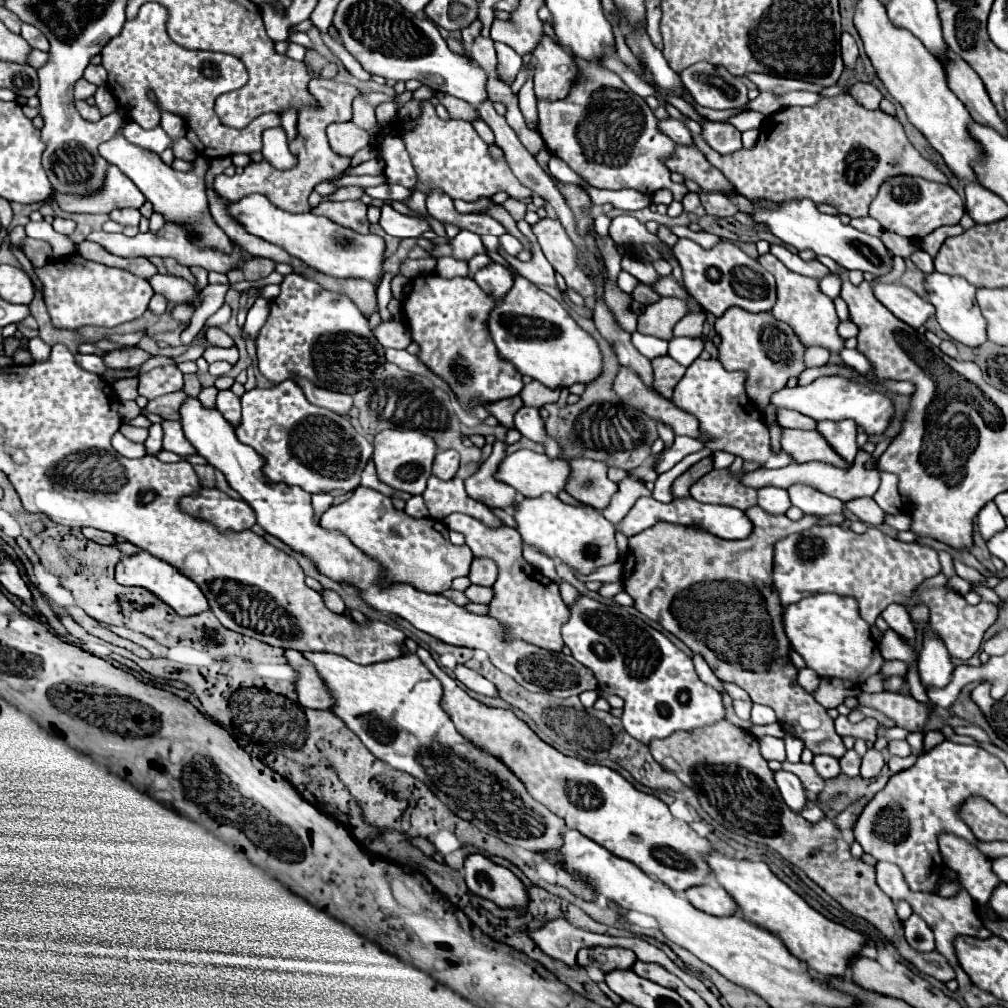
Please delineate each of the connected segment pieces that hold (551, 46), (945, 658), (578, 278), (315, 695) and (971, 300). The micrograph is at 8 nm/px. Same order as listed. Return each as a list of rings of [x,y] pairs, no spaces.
[[[546,35],[532,57],[536,63],[534,73],[536,97],[540,99],[566,97],[572,89],[570,81],[574,81],[574,73],[578,73],[578,69],[574,69],[574,59]]]
[[[926,627],[924,629],[924,647],[922,647],[922,653],[918,659],[918,673],[920,673],[920,681],[922,681],[924,689],[946,687],[946,683],[950,683],[952,671],[954,671],[954,667],[950,663],[950,655],[948,655],[944,643],[938,641],[936,637],[932,637],[930,627]]]
[[[540,219],[538,225],[532,227],[534,235],[538,237],[538,243],[542,245],[542,251],[556,273],[560,273],[568,287],[576,289],[582,297],[594,295],[594,283],[580,271],[576,265],[576,247],[562,229],[558,219]]]
[[[288,649],[284,655],[288,663],[300,673],[300,679],[296,681],[300,705],[310,709],[332,709],[334,697],[330,697],[330,691],[326,691],[322,685],[322,677],[318,677],[314,665],[310,665],[310,661],[306,661],[306,657],[294,649]]]
[[[942,273],[928,275],[924,287],[930,303],[936,307],[936,321],[950,339],[968,347],[978,347],[986,341],[986,319],[982,317],[976,303],[976,287],[972,287],[964,277],[952,277]]]

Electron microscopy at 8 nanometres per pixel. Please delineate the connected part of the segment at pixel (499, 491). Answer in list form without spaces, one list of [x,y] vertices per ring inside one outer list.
[[[496,440],[492,447],[490,459],[482,465],[482,469],[478,473],[468,477],[466,483],[464,483],[466,485],[466,493],[472,499],[482,501],[486,507],[512,509],[514,501],[518,501],[518,495],[516,495],[516,491],[510,485],[504,485],[504,483],[494,479],[496,467],[504,459],[504,455],[506,455],[506,445]]]

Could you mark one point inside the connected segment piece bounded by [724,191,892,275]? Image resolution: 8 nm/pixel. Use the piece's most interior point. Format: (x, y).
(798, 223)

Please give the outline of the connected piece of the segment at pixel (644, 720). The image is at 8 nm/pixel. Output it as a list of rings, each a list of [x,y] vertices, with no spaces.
[[[578,597],[576,603],[570,605],[570,617],[562,627],[562,639],[572,651],[572,657],[588,665],[600,689],[626,701],[622,725],[628,735],[642,743],[664,739],[680,729],[704,727],[724,719],[720,693],[698,679],[692,659],[660,631],[628,613],[626,607]]]

